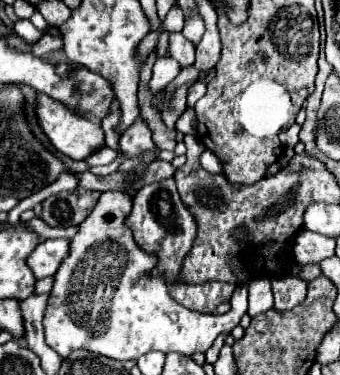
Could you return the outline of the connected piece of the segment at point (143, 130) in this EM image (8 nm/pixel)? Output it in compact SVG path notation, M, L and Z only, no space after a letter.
M136 119L136 123L124 133L124 137L120 137L120 151L126 159L138 157L144 151L150 151L154 155L154 159L158 159L158 147L152 143L150 137L150 129L146 127L146 123L142 119Z

